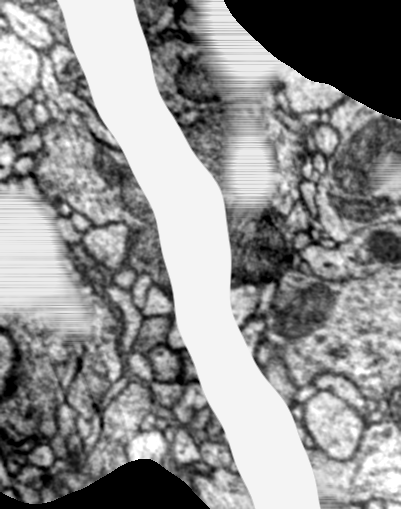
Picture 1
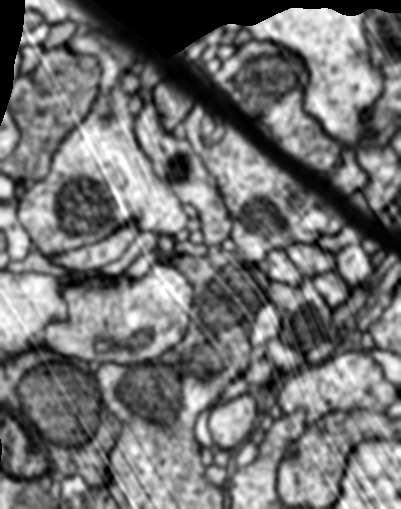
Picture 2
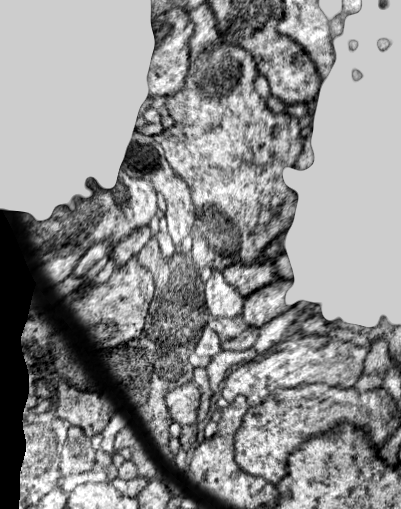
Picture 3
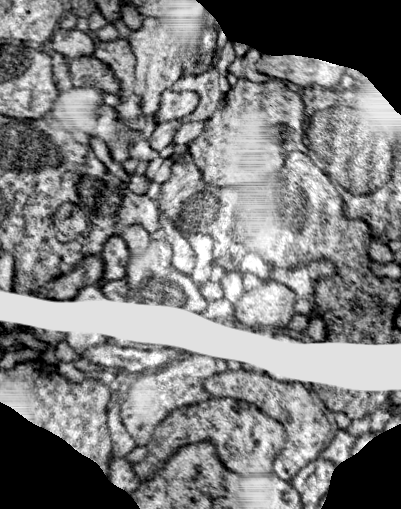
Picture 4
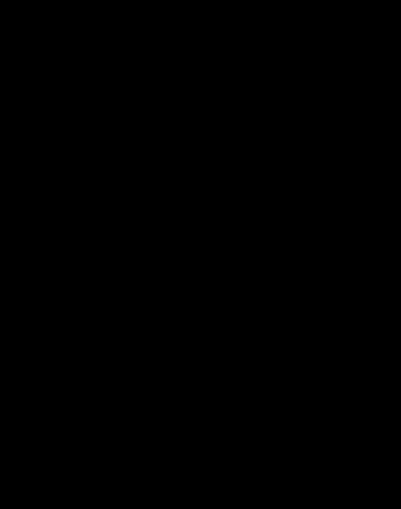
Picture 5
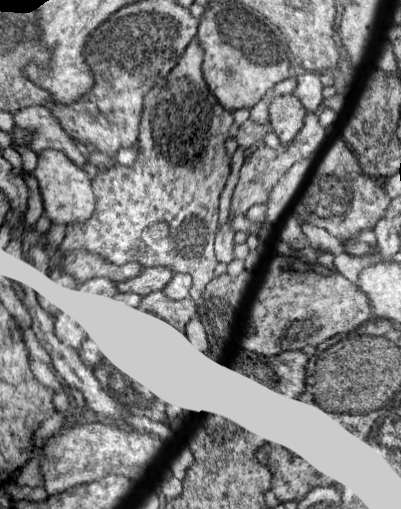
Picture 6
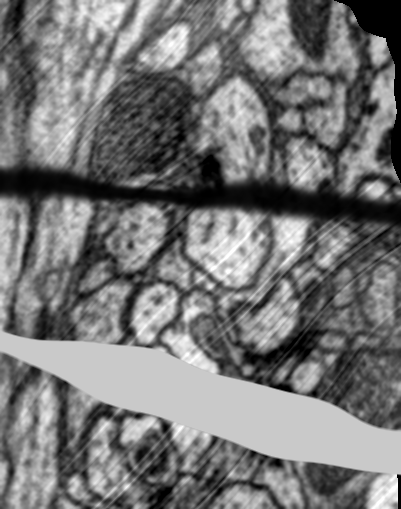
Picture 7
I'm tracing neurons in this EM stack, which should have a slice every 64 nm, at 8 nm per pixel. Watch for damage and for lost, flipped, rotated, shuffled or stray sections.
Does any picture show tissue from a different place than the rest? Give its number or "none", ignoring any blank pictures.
7

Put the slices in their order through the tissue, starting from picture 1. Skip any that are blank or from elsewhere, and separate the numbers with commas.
1, 3, 2, 6, 4

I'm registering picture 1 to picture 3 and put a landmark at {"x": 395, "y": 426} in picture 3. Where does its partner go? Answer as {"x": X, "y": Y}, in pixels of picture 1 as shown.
{"x": 17, "y": 432}

